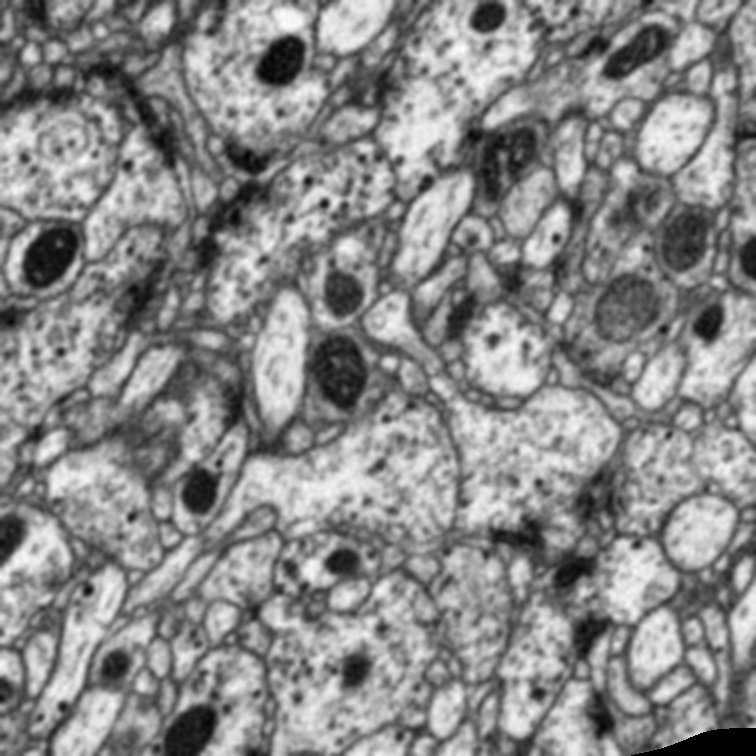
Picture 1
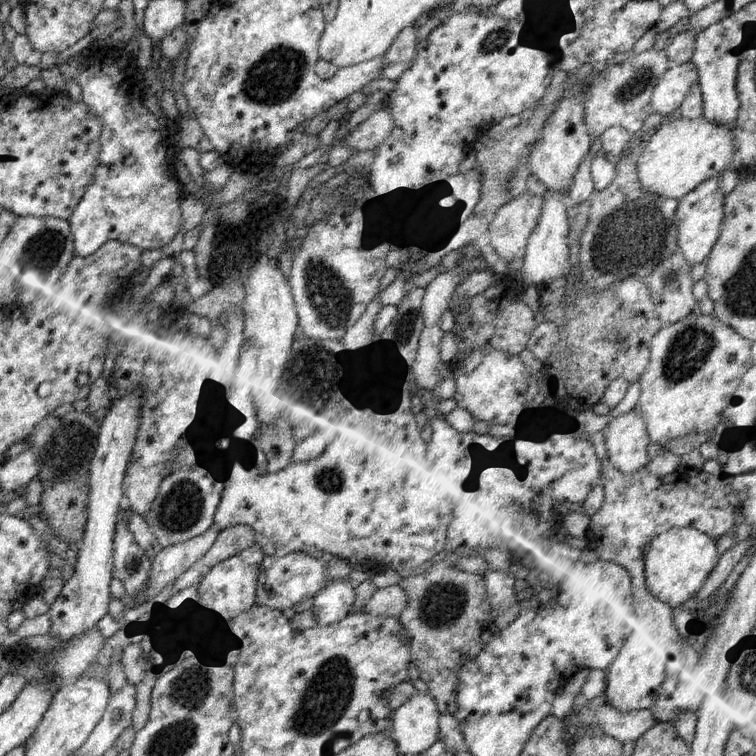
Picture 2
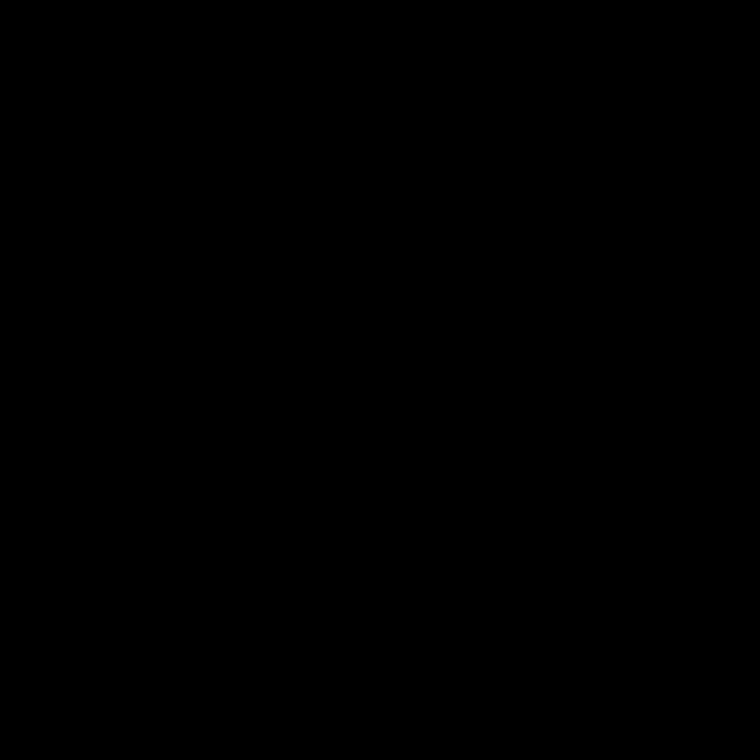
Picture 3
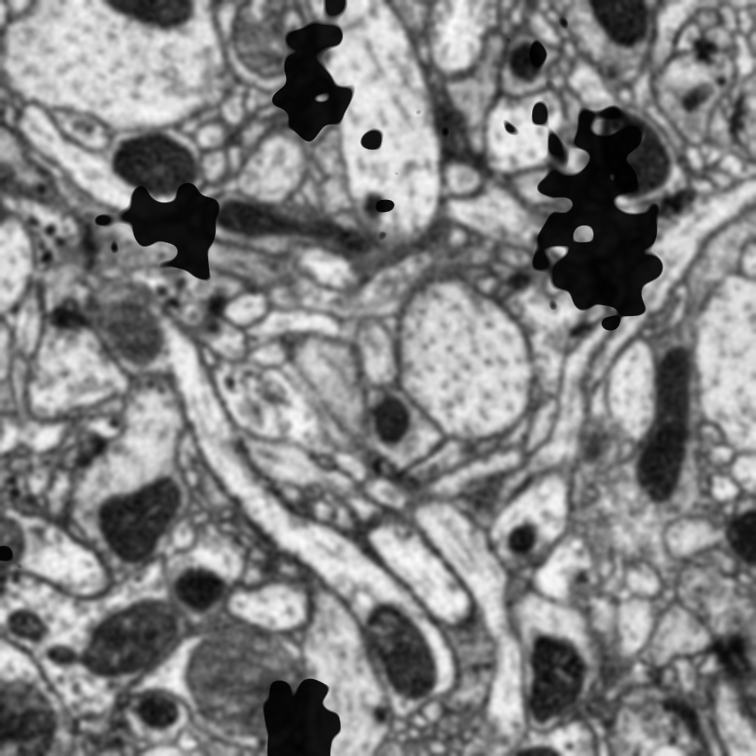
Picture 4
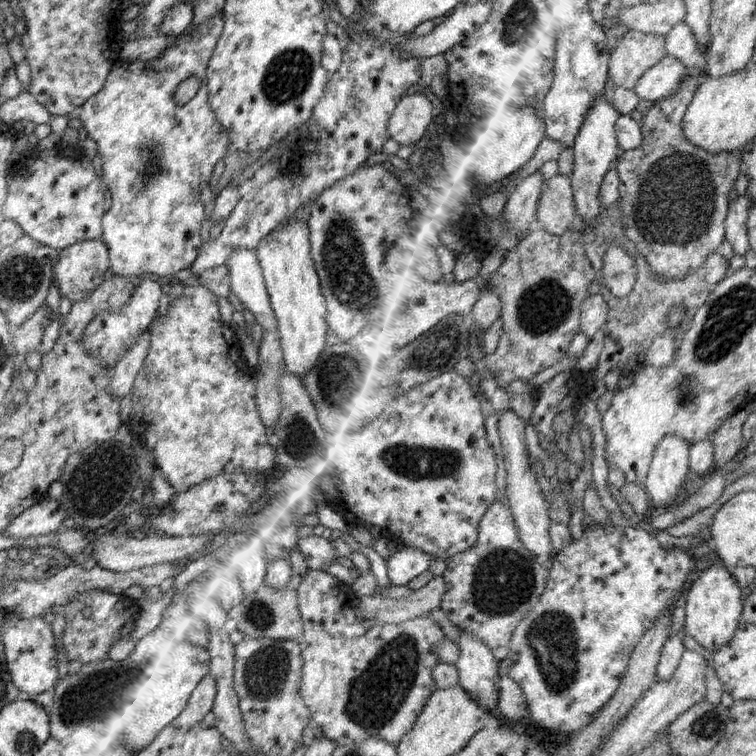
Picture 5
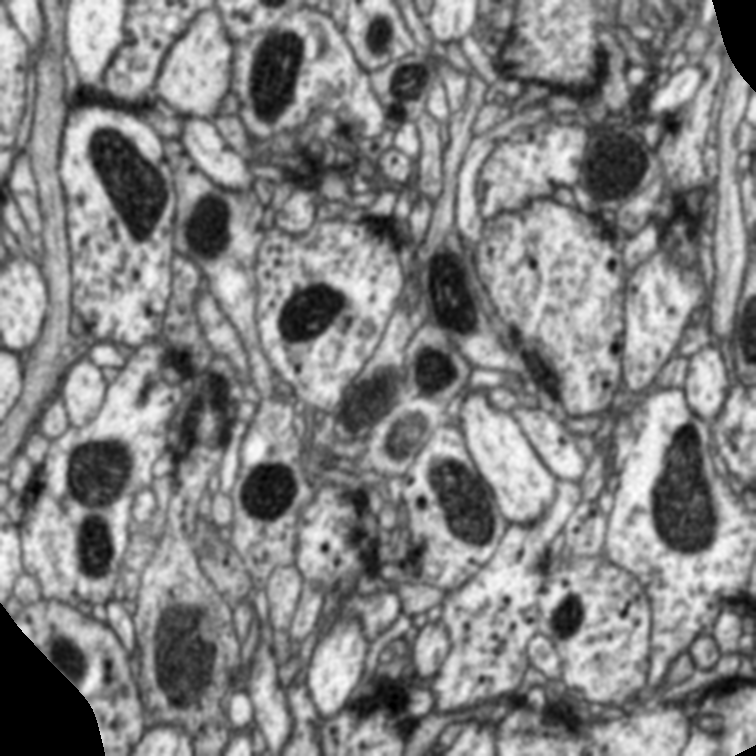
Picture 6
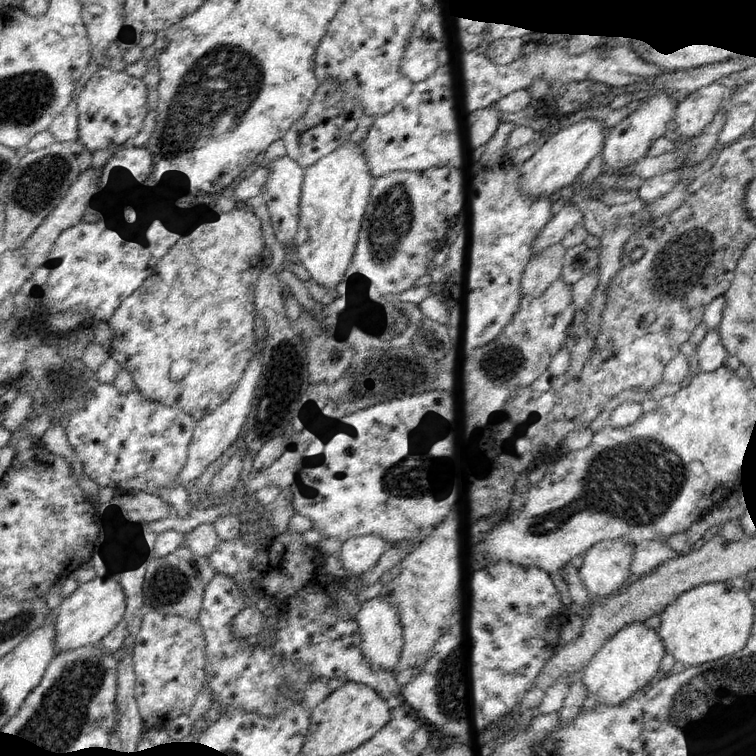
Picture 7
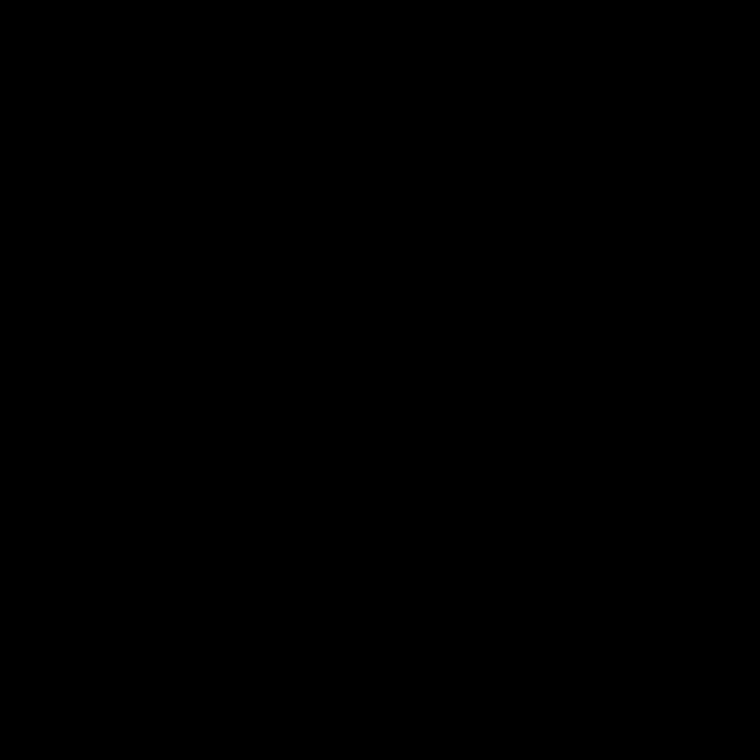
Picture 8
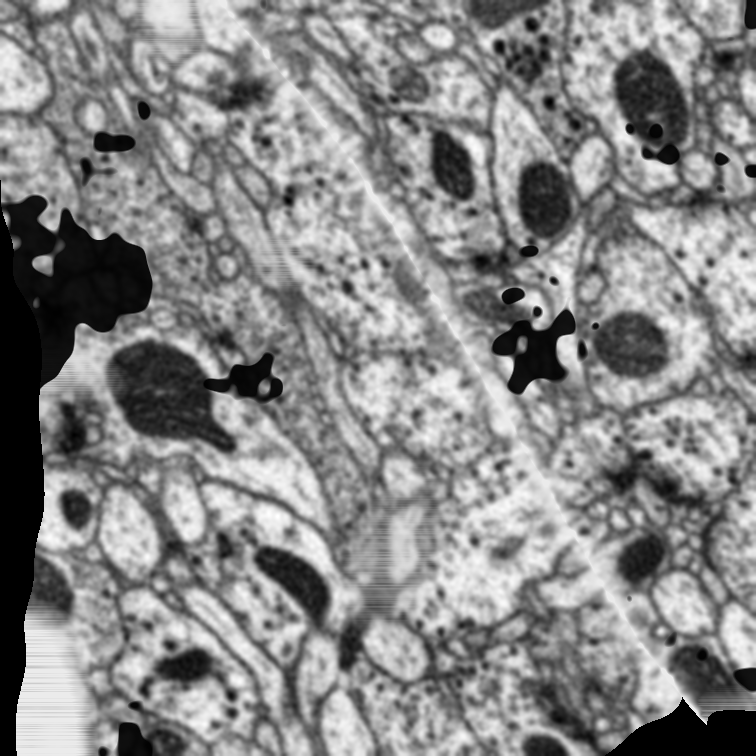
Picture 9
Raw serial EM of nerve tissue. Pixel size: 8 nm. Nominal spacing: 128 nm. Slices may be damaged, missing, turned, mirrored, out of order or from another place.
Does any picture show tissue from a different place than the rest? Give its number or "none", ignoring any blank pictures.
4

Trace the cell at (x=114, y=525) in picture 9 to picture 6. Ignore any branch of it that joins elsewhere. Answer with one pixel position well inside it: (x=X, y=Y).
(x=19, y=294)

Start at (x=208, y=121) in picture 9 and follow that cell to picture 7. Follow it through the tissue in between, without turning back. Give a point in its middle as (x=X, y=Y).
(x=568, y=218)

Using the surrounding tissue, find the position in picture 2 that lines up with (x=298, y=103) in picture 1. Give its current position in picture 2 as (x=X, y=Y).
(x=294, y=118)

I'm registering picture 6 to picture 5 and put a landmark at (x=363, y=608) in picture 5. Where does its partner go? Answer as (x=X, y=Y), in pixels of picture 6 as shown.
(x=320, y=137)

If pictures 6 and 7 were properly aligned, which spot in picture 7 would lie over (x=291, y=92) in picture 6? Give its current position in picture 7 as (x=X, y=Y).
(x=279, y=667)

